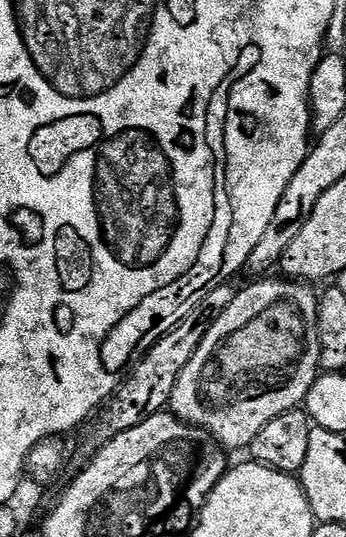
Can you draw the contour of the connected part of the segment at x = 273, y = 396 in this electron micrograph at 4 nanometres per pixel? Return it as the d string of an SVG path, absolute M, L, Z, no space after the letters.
M264 276L259 280L252 280L252 283L245 290L241 289L237 292L234 296L234 304L230 304L230 308L226 308L226 312L222 312L222 316L218 316L218 320L214 320L214 328L210 328L210 332L206 332L206 340L202 340L202 344L198 344L198 352L194 352L190 364L186 364L186 368L182 368L182 376L178 376L178 384L174 384L174 392L170 403L171 413L181 418L182 421L206 431L209 436L215 438L221 446L229 451L240 450L243 446L244 449L251 447L254 436L258 436L258 432L262 432L262 428L266 424L270 424L270 420L274 420L274 416L282 416L282 412L297 409L303 403L305 396L310 392L310 388L318 376L320 345L318 344L317 291L311 285L299 280L285 280L280 276L272 277Z

